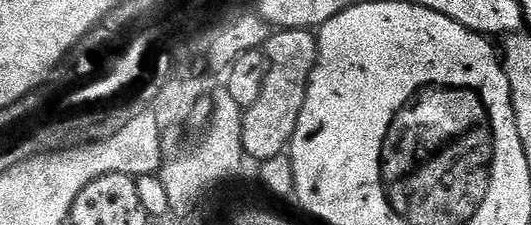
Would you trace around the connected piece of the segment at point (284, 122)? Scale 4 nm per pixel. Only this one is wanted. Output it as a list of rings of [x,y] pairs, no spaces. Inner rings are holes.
[[[278,29],[270,33],[265,51],[265,75],[263,88],[250,106],[244,107],[242,116],[242,142],[245,154],[257,158],[258,163],[286,153],[293,139],[295,124],[299,124],[299,112],[303,112],[303,100],[307,96],[309,78],[317,63],[318,35],[312,29]]]

